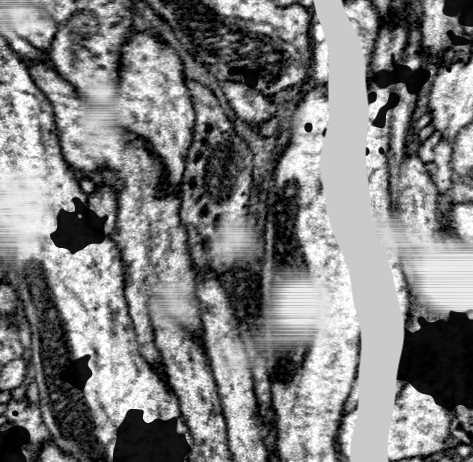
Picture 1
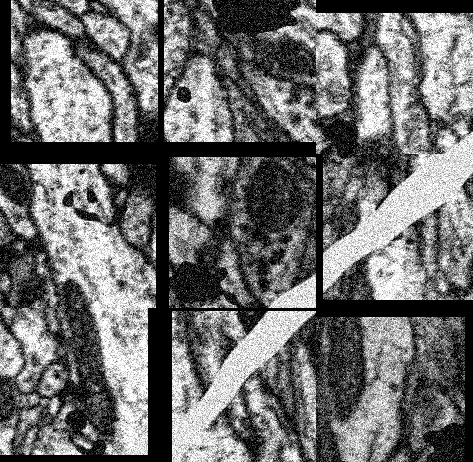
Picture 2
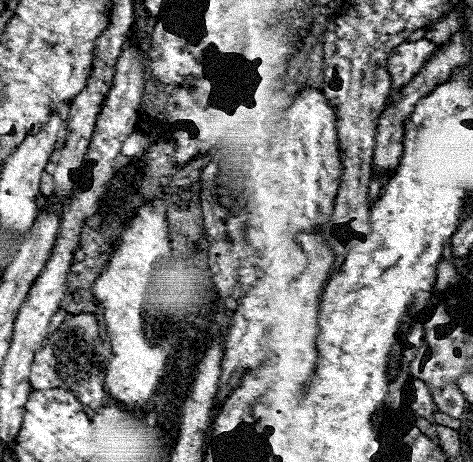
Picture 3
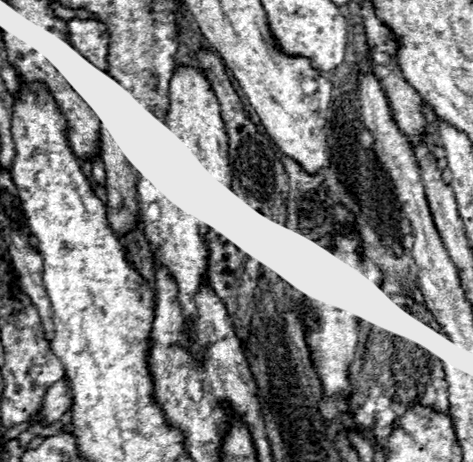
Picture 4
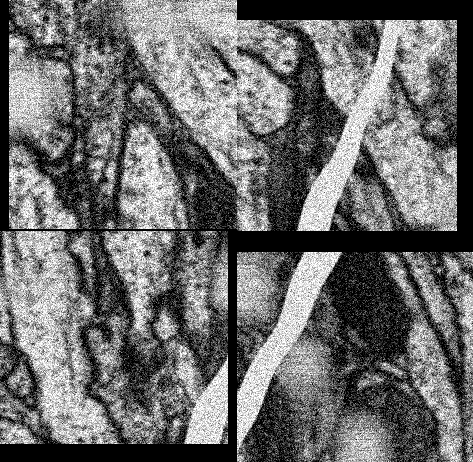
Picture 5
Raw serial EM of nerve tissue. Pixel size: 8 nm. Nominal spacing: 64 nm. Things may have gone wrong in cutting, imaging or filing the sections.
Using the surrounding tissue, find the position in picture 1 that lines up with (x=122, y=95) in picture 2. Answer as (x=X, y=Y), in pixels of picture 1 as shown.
(x=57, y=93)

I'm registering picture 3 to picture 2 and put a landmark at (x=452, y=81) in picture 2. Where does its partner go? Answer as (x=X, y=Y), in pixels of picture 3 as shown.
(x=59, y=40)

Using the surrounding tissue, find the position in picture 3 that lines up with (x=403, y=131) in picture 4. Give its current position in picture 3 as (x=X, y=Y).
(x=89, y=142)

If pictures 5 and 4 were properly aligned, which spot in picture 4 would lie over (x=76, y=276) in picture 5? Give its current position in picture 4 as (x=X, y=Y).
(x=125, y=279)

